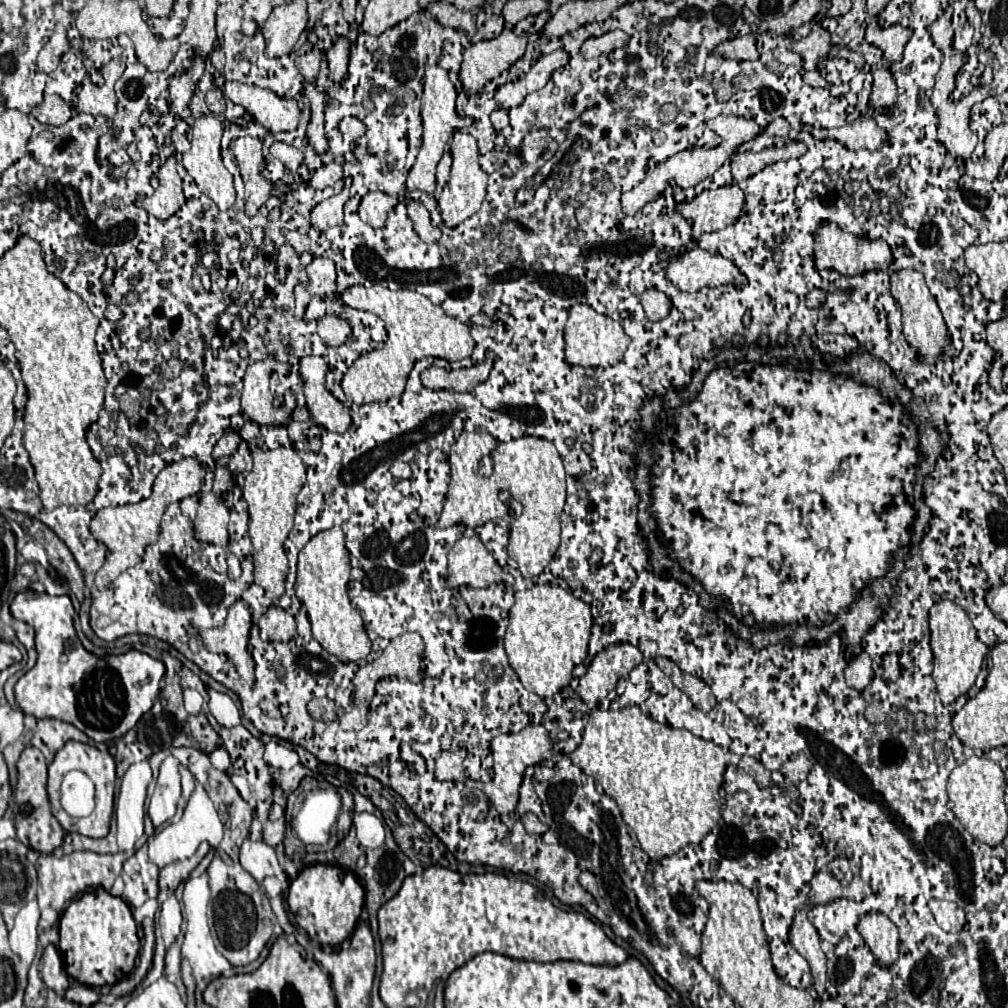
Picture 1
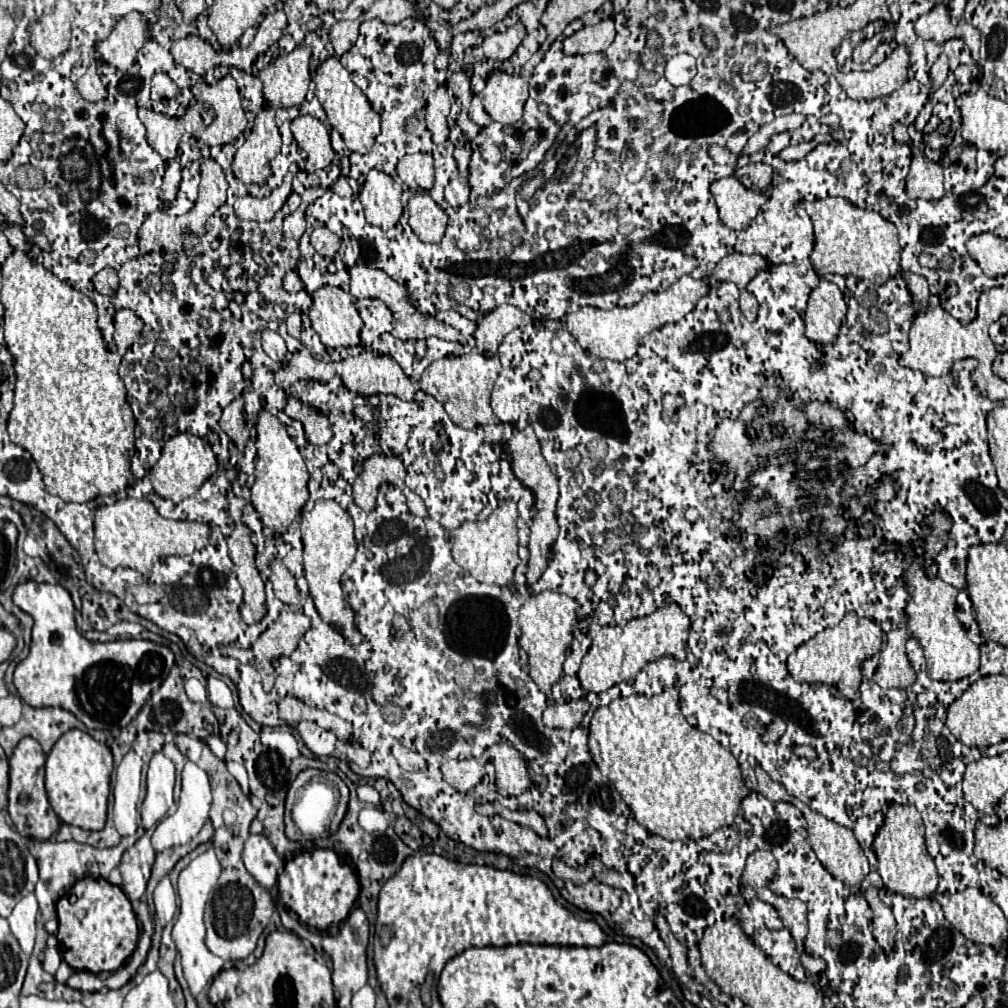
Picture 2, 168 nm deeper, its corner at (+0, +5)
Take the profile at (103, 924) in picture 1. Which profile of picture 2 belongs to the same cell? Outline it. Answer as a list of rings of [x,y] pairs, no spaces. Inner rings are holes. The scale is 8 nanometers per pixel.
[[[83,877],[83,881],[77,881],[59,901],[57,901],[57,939],[59,939],[59,951],[61,957],[77,971],[91,971],[91,973],[103,973],[103,971],[115,971],[119,969],[135,951],[137,937],[139,937],[139,925],[133,913],[133,907],[127,899],[127,895],[121,891],[121,887],[111,885],[103,877]]]

